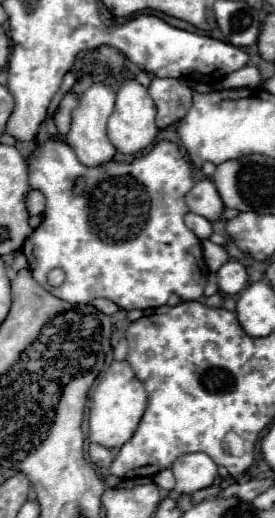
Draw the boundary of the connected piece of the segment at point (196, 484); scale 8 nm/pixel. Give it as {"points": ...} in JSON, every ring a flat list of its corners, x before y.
{"points":[[187,453,173,463,177,493,195,493,209,487,217,477,217,465,207,453]]}

